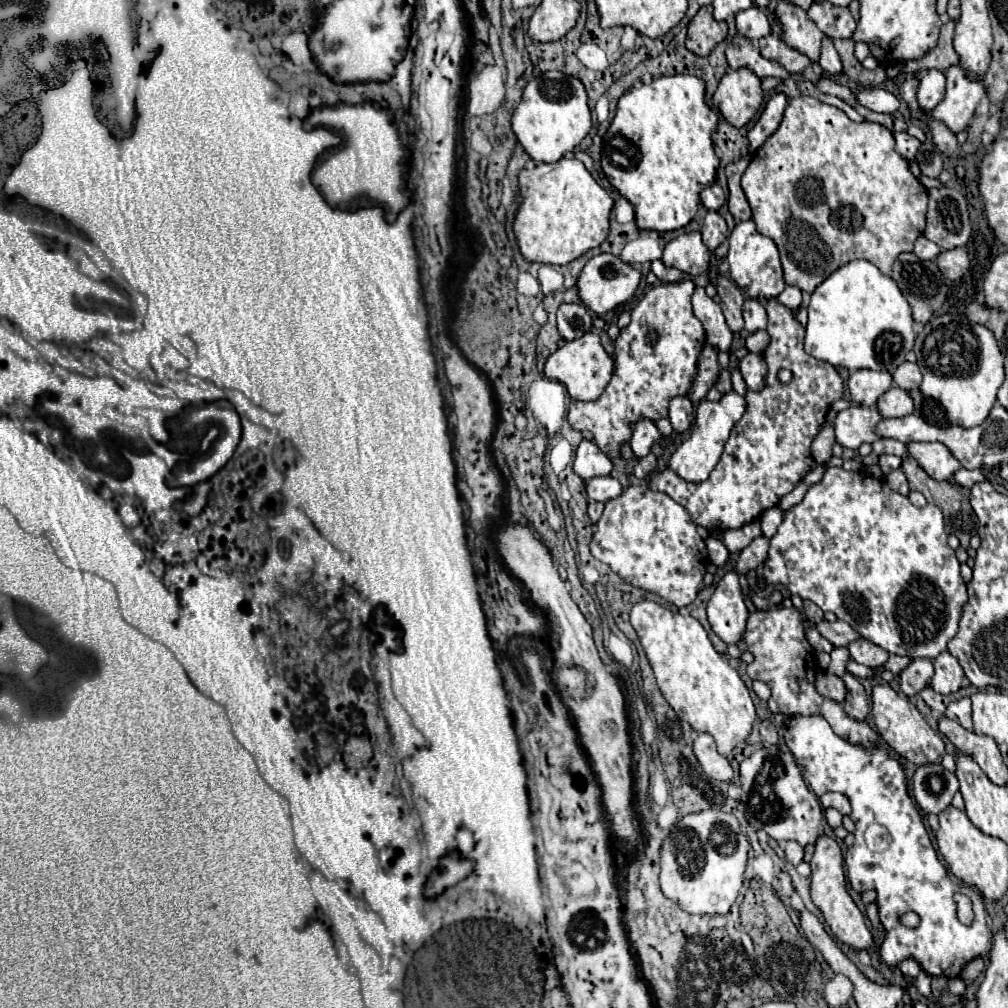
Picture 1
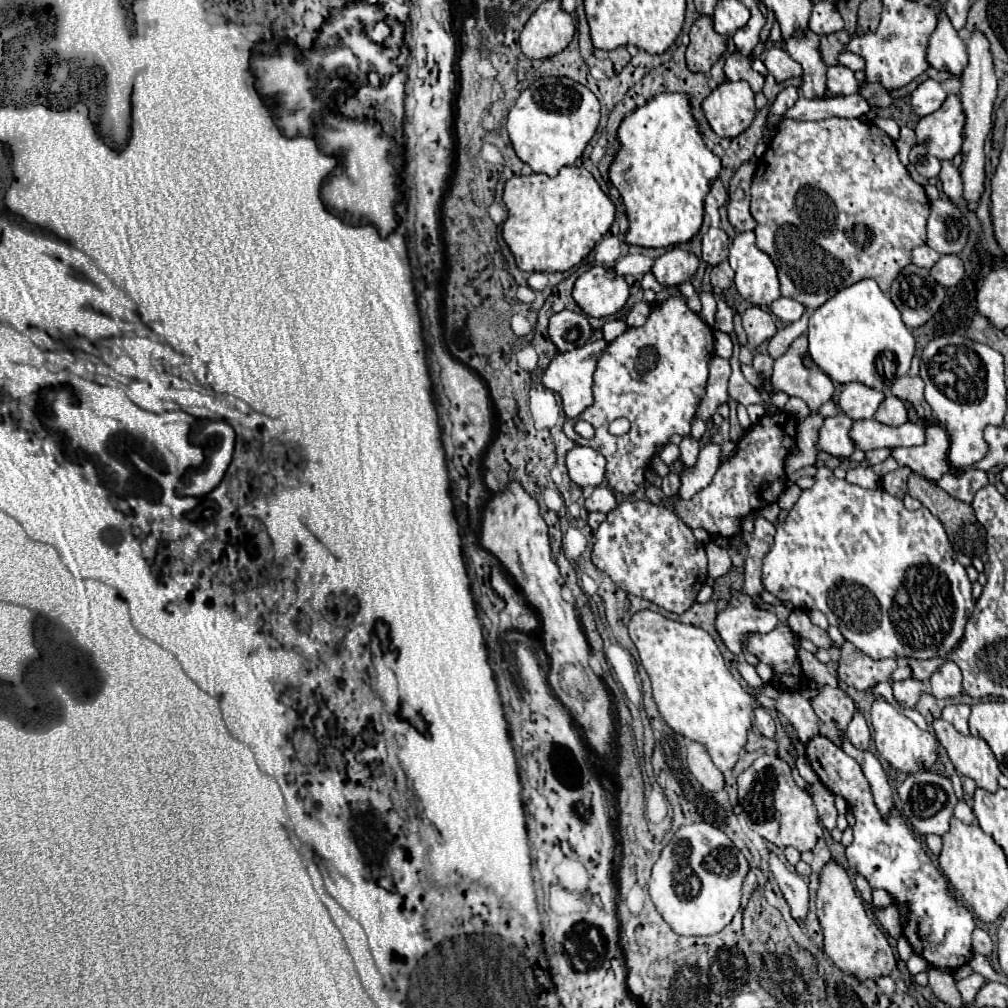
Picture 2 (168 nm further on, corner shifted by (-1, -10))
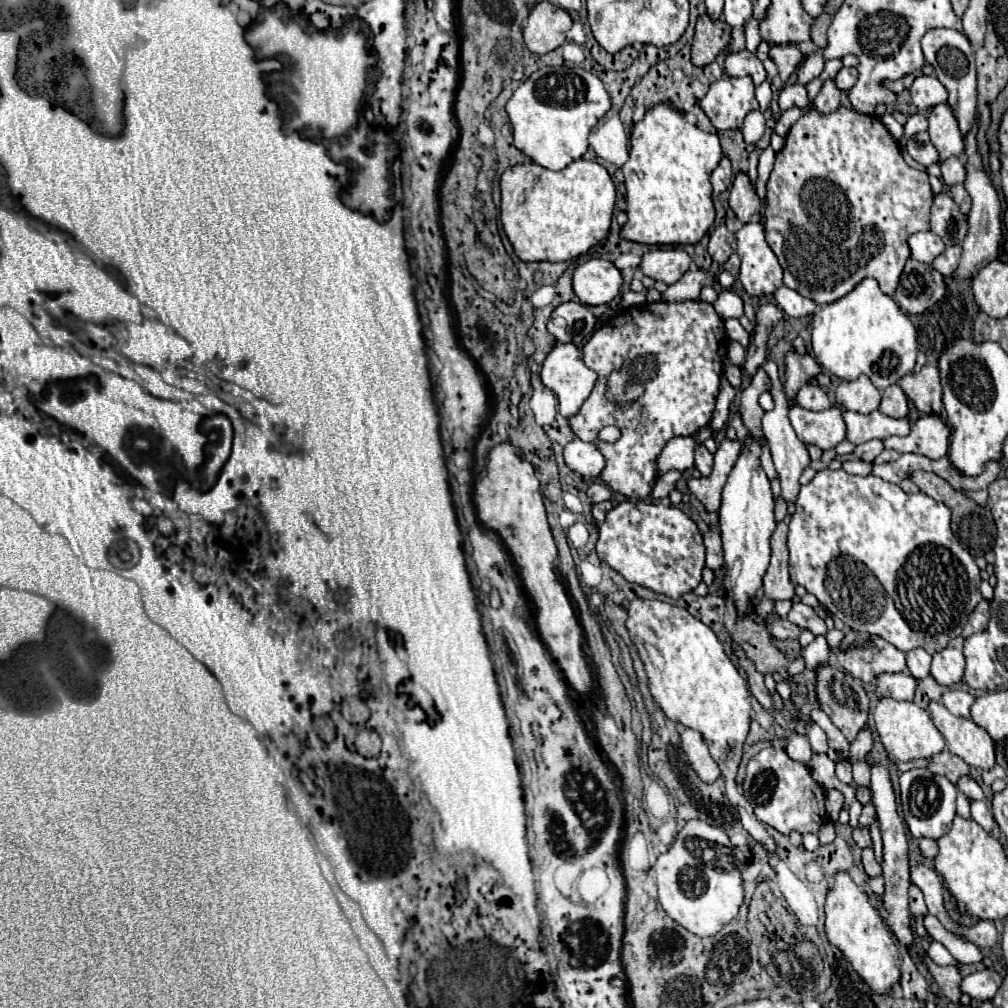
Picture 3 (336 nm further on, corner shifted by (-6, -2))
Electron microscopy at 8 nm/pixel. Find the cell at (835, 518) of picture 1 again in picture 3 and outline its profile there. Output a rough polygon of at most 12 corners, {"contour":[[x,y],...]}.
{"contour":[[818,471],[790,577],[850,629],[942,651],[982,599],[950,509]]}

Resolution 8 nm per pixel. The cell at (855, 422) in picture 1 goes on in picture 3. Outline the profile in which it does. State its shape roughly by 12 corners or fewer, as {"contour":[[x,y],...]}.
{"contour":[[838,407],[808,411],[788,419],[804,445],[822,451],[846,437]]}

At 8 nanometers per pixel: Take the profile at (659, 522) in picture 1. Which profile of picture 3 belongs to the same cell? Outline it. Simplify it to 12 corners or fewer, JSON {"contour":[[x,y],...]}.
{"contour":[[618,503],[598,557],[672,599],[702,581],[704,543],[678,507]]}

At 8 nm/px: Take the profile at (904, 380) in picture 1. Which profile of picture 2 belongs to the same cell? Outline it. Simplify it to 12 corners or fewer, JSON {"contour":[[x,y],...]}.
{"contour":[[897,377],[891,391],[909,401],[921,418],[930,419],[921,377]]}

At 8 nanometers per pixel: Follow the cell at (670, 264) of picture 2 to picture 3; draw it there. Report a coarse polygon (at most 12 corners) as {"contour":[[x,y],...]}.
{"contour":[[656,249],[642,255],[642,275],[666,285],[690,269],[680,249]]}

